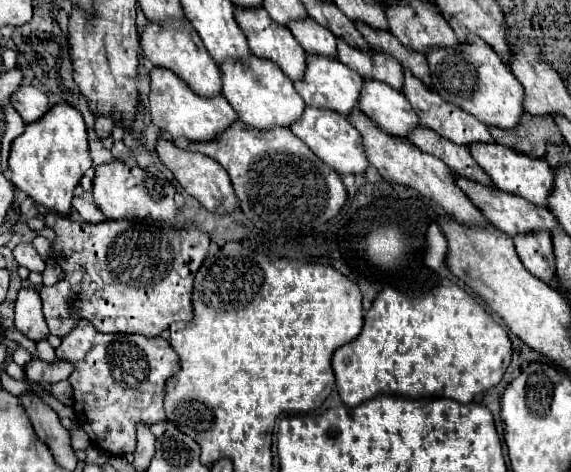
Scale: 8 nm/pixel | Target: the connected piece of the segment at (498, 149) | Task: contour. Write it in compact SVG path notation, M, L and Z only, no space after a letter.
M479 142L475 146L469 146L469 152L477 160L477 164L491 176L491 180L497 188L501 188L503 192L521 196L535 206L543 206L543 208L549 206L547 198L551 196L553 186L555 186L555 172L545 160L533 160L533 158L529 160L501 144L481 144Z

